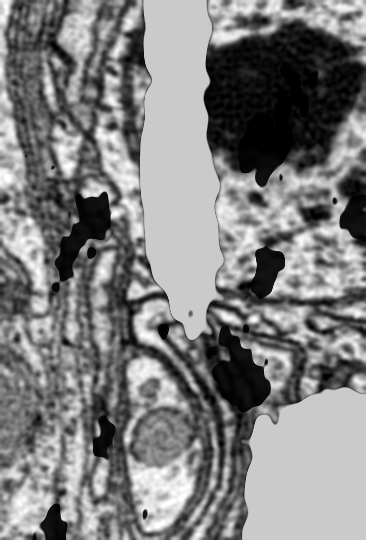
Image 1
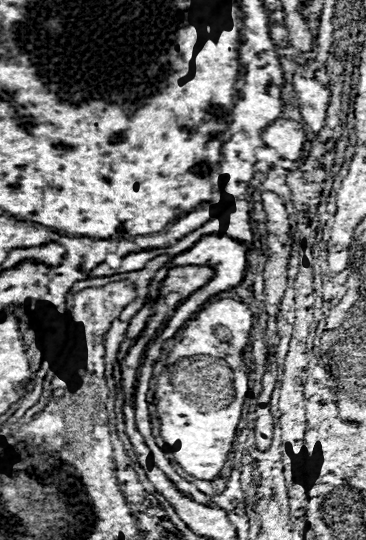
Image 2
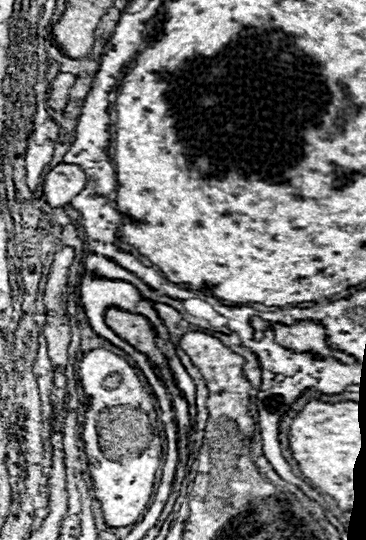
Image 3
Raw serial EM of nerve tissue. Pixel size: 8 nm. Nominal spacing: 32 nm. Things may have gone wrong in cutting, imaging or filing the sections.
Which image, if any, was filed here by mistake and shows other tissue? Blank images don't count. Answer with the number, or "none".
none

